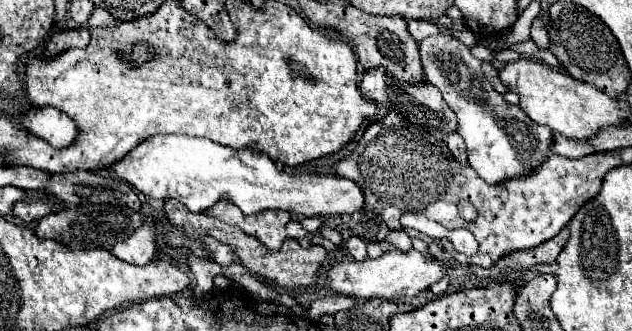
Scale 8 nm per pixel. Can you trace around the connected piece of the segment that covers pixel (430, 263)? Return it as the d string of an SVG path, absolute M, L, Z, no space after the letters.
M390 249L382 253L378 259L366 259L366 261L342 261L328 269L328 283L330 287L340 293L354 299L370 299L370 297L382 297L386 301L398 301L400 297L416 297L420 291L426 291L430 285L440 281L448 269L432 255L422 255L414 249L410 251L398 251Z

